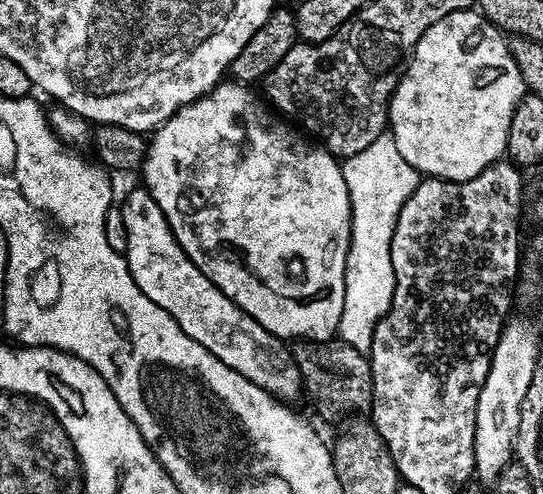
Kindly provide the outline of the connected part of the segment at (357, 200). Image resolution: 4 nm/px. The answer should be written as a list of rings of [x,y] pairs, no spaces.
[[[389,131],[364,151],[341,162],[344,183],[348,183],[350,200],[350,250],[344,275],[344,311],[340,315],[337,336],[356,351],[369,354],[376,323],[390,310],[394,294],[392,235],[404,203],[416,191],[418,170],[400,155],[396,139]]]

